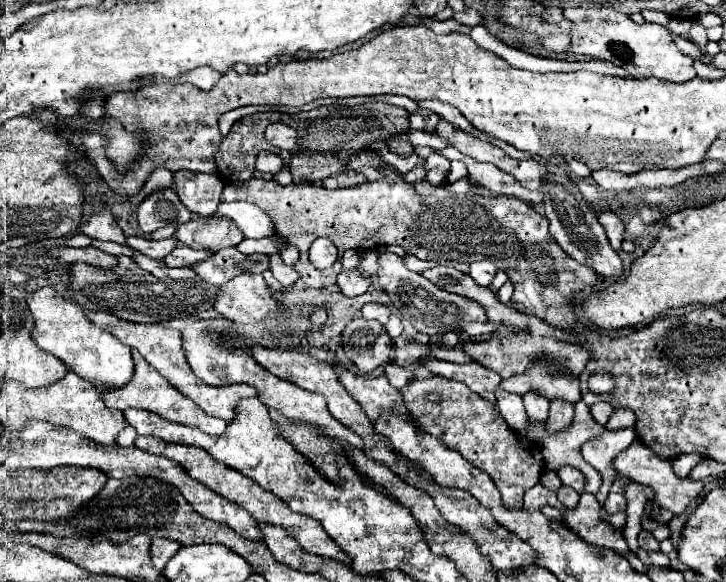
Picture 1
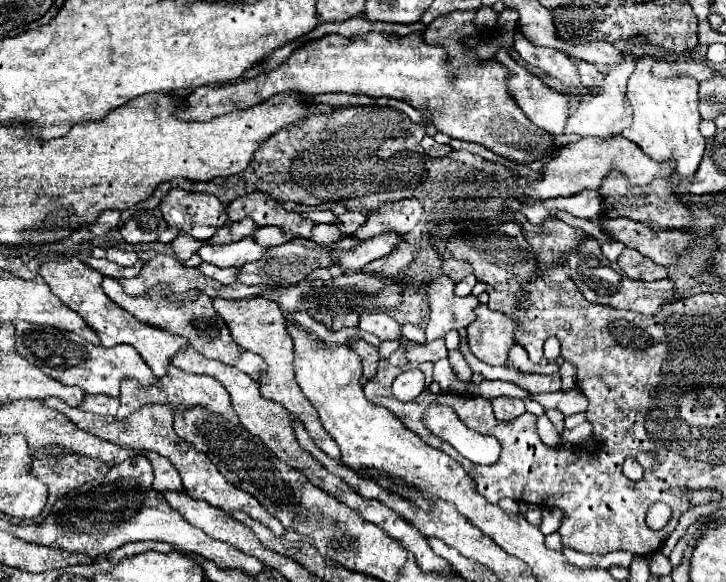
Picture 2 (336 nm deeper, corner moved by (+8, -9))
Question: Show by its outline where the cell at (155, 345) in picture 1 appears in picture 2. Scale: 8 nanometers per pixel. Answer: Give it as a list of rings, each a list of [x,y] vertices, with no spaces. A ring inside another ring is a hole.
[[[77,258],[67,260],[49,260],[39,266],[39,276],[51,286],[51,292],[65,302],[71,310],[81,314],[81,318],[97,332],[103,346],[117,346],[117,344],[129,344],[133,346],[141,358],[147,362],[147,366],[153,370],[157,378],[167,376],[167,368],[171,366],[171,360],[177,352],[187,350],[187,340],[181,336],[171,336],[169,332],[163,332],[159,328],[151,328],[149,324],[137,322],[129,312],[119,308],[101,288],[103,276],[93,270],[91,266],[79,262]]]

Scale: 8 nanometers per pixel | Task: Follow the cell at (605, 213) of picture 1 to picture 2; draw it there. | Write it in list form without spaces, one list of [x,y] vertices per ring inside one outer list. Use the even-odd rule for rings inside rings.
[[[625,248],[621,256],[617,258],[617,264],[631,280],[661,280],[667,278],[667,272],[663,266],[657,266],[651,258],[641,256],[639,252]]]

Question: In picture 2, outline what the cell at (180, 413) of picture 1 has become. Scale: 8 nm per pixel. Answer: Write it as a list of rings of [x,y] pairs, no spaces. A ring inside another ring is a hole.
[[[19,320],[15,322],[15,348],[23,358],[27,358],[37,368],[41,368],[47,376],[59,380],[61,384],[79,386],[87,394],[95,394],[95,396],[103,394],[103,396],[119,398],[121,382],[127,378],[137,380],[139,386],[143,388],[149,388],[155,382],[151,368],[143,362],[139,352],[125,344],[113,348],[93,346],[77,334],[59,332],[57,328],[47,328],[47,326],[35,328],[33,324]]]

